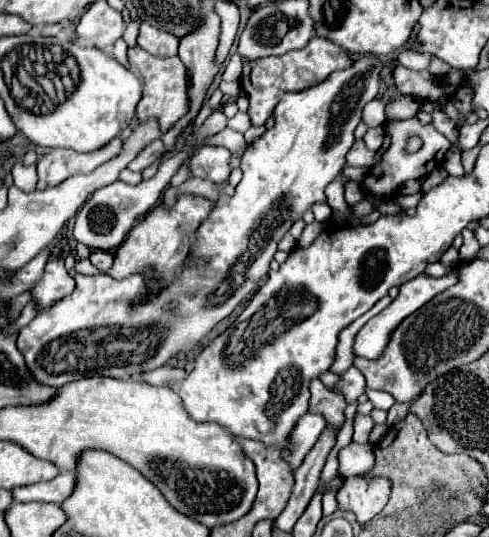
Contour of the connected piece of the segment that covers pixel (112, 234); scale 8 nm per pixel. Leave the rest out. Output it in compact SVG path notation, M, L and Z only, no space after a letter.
M215 109L205 121L203 125L199 127L193 127L193 131L187 135L185 143L181 145L181 149L177 149L175 153L171 153L169 157L165 157L159 165L159 171L153 179L149 181L141 181L137 185L127 185L123 181L115 181L115 183L109 183L101 189L97 189L85 203L83 207L77 211L75 215L75 229L73 229L73 235L79 243L85 243L89 249L103 249L103 251L113 251L117 249L123 239L127 237L127 233L131 231L131 227L135 225L135 221L145 215L149 209L153 209L159 199L161 199L161 193L163 189L169 185L171 177L179 171L179 167L193 155L193 151L197 147L201 147L205 143L207 137L223 131L227 127L227 117L221 113L221 109Z

